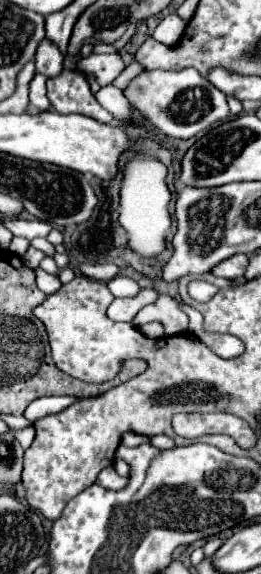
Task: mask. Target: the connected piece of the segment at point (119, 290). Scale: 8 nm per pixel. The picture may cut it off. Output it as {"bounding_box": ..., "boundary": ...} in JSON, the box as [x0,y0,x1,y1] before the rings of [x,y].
{"bounding_box":[107,275,140,297],"boundary":[[[119,275],[109,281],[107,286],[114,297],[134,297],[140,291],[137,282]]]}

